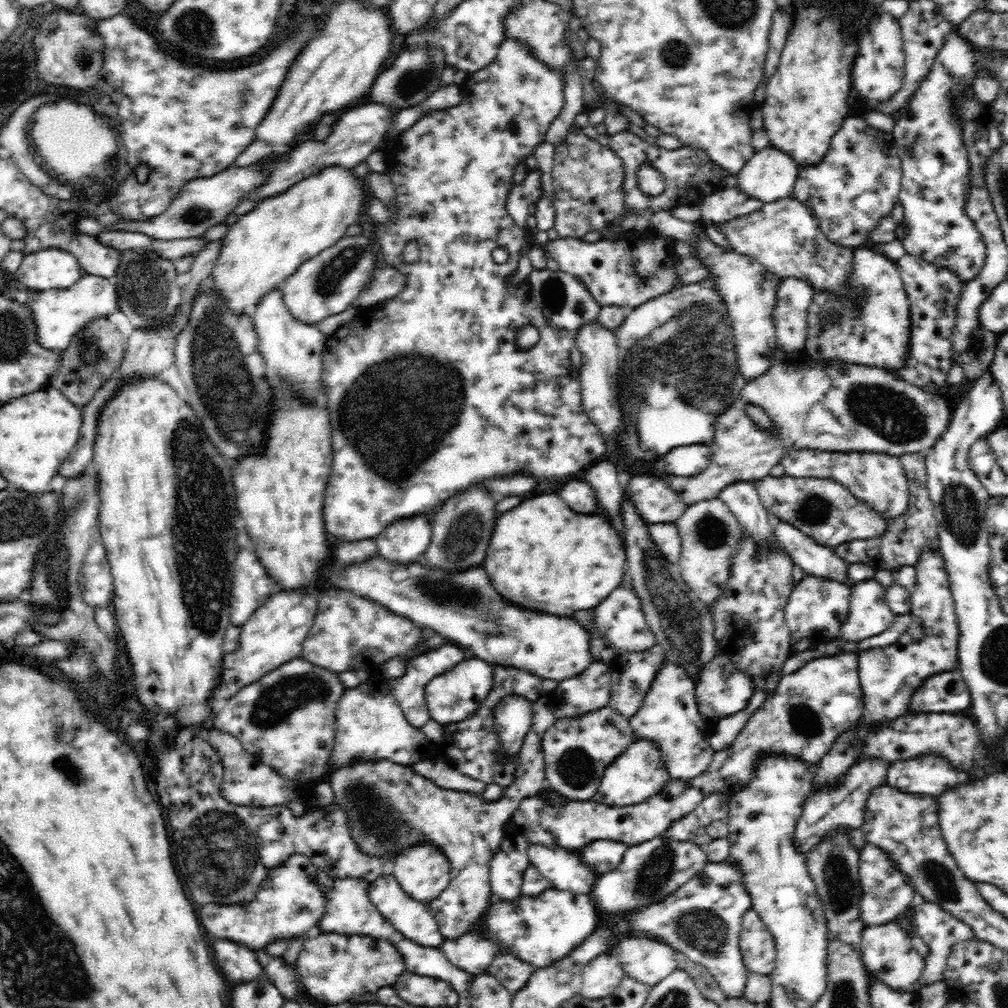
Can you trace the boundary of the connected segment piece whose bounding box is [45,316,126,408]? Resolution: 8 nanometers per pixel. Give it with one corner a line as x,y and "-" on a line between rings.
107,316
96,317
75,332
69,345
59,351
57,369
51,374
46,385
59,390
72,404
83,408
92,400
96,391
117,372
124,360
126,342
122,332

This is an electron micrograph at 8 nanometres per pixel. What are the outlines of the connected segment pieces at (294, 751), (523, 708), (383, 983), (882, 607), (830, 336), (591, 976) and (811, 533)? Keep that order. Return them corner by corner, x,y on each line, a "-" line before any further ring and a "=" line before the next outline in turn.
297,657
290,662
281,664
276,670
269,672
259,678
257,681
252,682
252,684
248,684
240,690
240,692
236,692
232,698
226,699
225,706
218,712
214,719
214,728
220,730
221,732
225,732
235,736
242,746
248,751
248,754
254,755
258,761
262,764
268,765
272,767
278,774
286,775
286,777
294,780
305,780
308,783
316,783
317,781
321,781
329,772
330,766
329,761
332,757
332,750
334,750
335,744
335,714
334,709
337,703
337,700
342,696
342,692
344,692
346,688
339,683
337,679
337,673
332,672
330,670
326,670
324,668
320,668
319,666
314,666
310,664
307,660
302,660
=
508,694
493,708
495,729
502,741
504,755
518,754
526,733
530,730
533,721
532,701
520,694
=
320,934
315,938
306,939
303,944
296,971
303,990
317,1006
338,1006
338,1004
365,1004
376,1002
375,994
382,987
391,987
392,983
405,971
404,960
400,953
385,940
376,940
369,936
346,936
344,934
=
874,578
850,587
849,612
840,639
861,641
888,630
896,614
886,602
886,587
=
867,245
853,249
852,264
845,278
847,290
855,294
855,299
850,299
848,293
830,291
830,289
815,290
812,304
825,304
825,307
835,307
840,312
840,319
837,324
830,327
814,328
816,320
821,320
821,315
814,316
814,320
808,320
807,335
802,350
809,358
840,359
852,364
876,366
882,369
901,367
907,357
909,349
909,326
910,311
909,300
905,295
903,282
900,278
900,271
897,263
887,259
884,255
=
604,954
594,958
582,975
582,990
580,993
588,999
599,999
609,994
620,984
626,976
624,968
618,958
611,954
=
766,476
755,482
763,507
771,517
795,526
818,544
836,548
856,539
878,536
890,525
890,518
874,512
846,487
829,479

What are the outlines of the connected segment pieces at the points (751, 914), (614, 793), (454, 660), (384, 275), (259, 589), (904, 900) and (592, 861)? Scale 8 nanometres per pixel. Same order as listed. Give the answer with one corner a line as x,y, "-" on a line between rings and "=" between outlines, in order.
753,909
744,915
740,936
740,949
749,973
769,976
776,967
776,945
773,935
=
635,738
634,742
606,768
600,788
592,800
608,807
624,807
648,802
652,796
660,794
671,776
665,769
663,760
653,742
643,738
=
446,642
431,651
408,658
405,666
405,673
399,678
386,680
386,683
391,690
391,694
397,700
399,707
404,711
406,720
414,728
422,728
422,726
431,719
426,702
426,683
432,677
448,672
448,669
454,668
454,666
460,664
460,661
466,659
464,647
452,642
=
382,265
374,272
374,282
362,292
356,304
368,308
372,304
398,296
406,288
408,288
408,279
404,273
394,267
=
239,548
236,553
236,560
234,560
234,580
232,580
232,596
230,600
230,621
232,626
226,630
226,636
224,636
224,649
225,654
232,654
238,649
240,642
240,634
242,634
242,625
248,622
248,619
260,606
266,604
266,600
280,590
280,584
276,578
272,578
268,574
268,570
264,567
264,563
257,556
255,548
=
865,844
859,851
858,874
862,896
859,903
860,919
865,927
885,926
897,920
902,914
914,906
917,901
912,885
889,859
883,850
=
598,840
580,850
580,858
597,875
616,870
629,846
614,840

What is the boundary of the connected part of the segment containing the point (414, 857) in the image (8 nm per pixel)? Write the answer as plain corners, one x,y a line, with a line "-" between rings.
420,844
396,856
390,872
408,897
426,906
437,900
448,886
450,865
429,844

